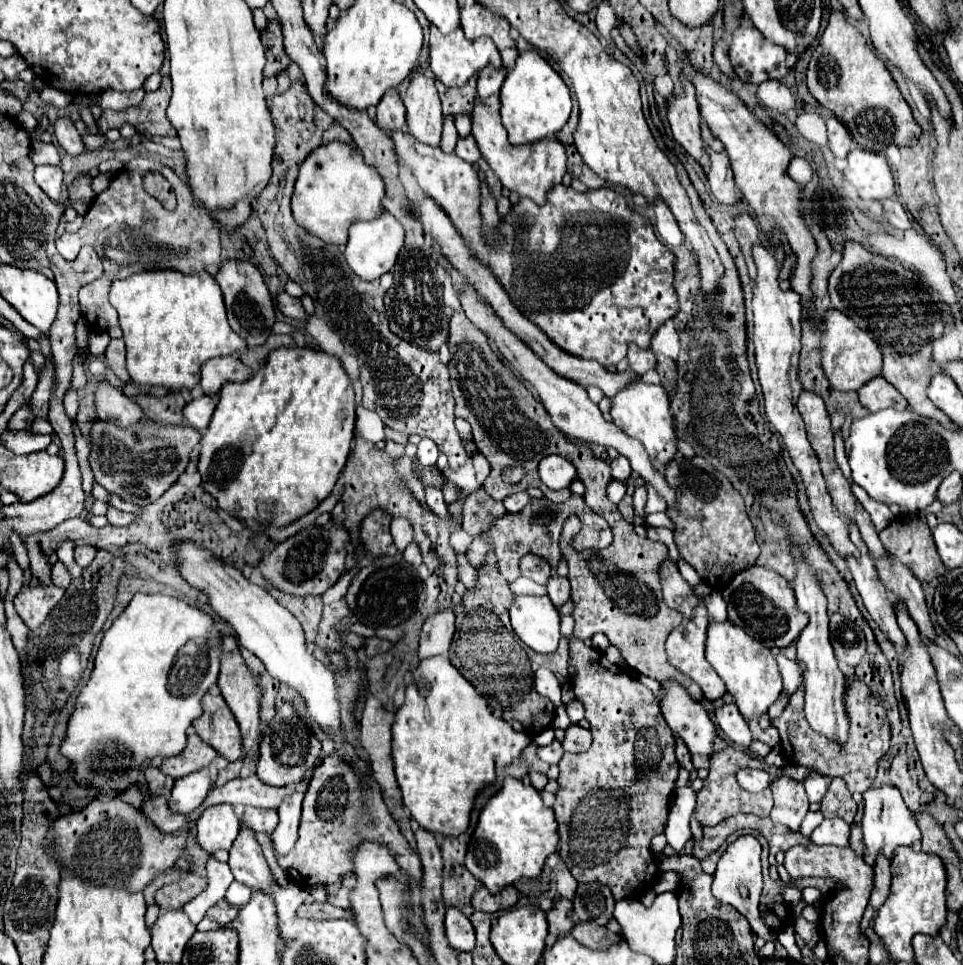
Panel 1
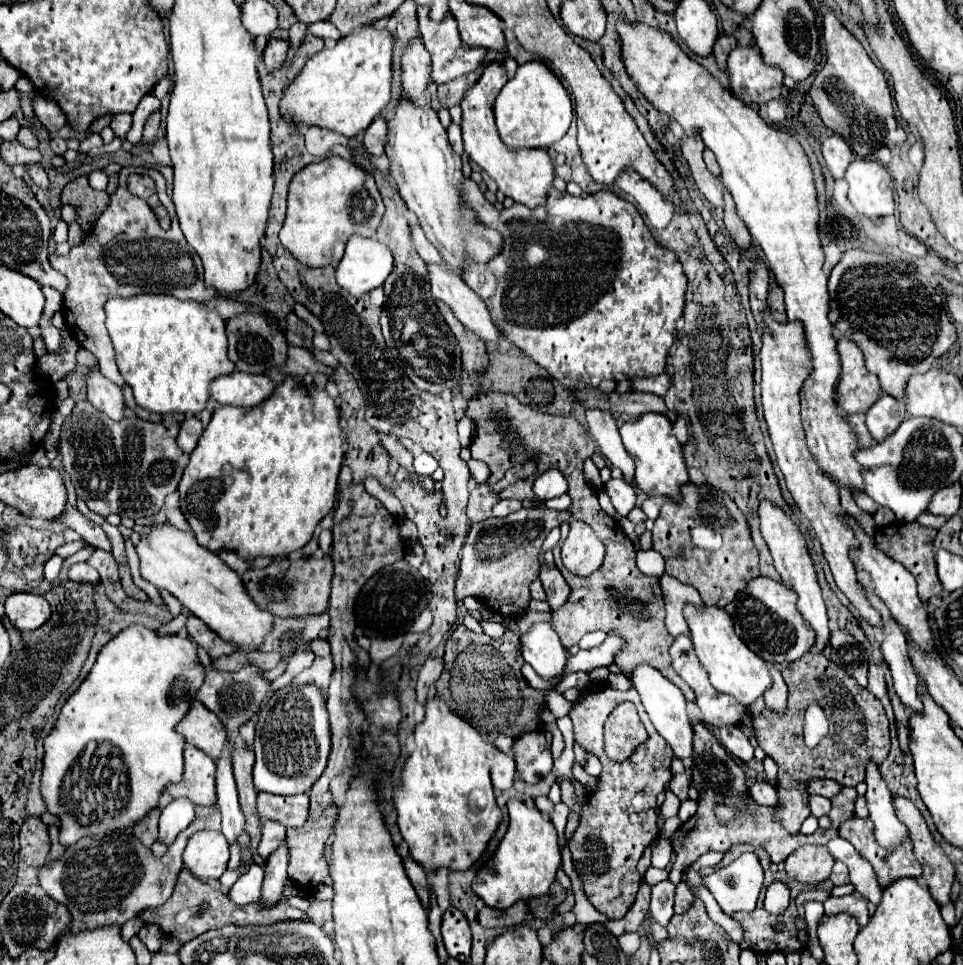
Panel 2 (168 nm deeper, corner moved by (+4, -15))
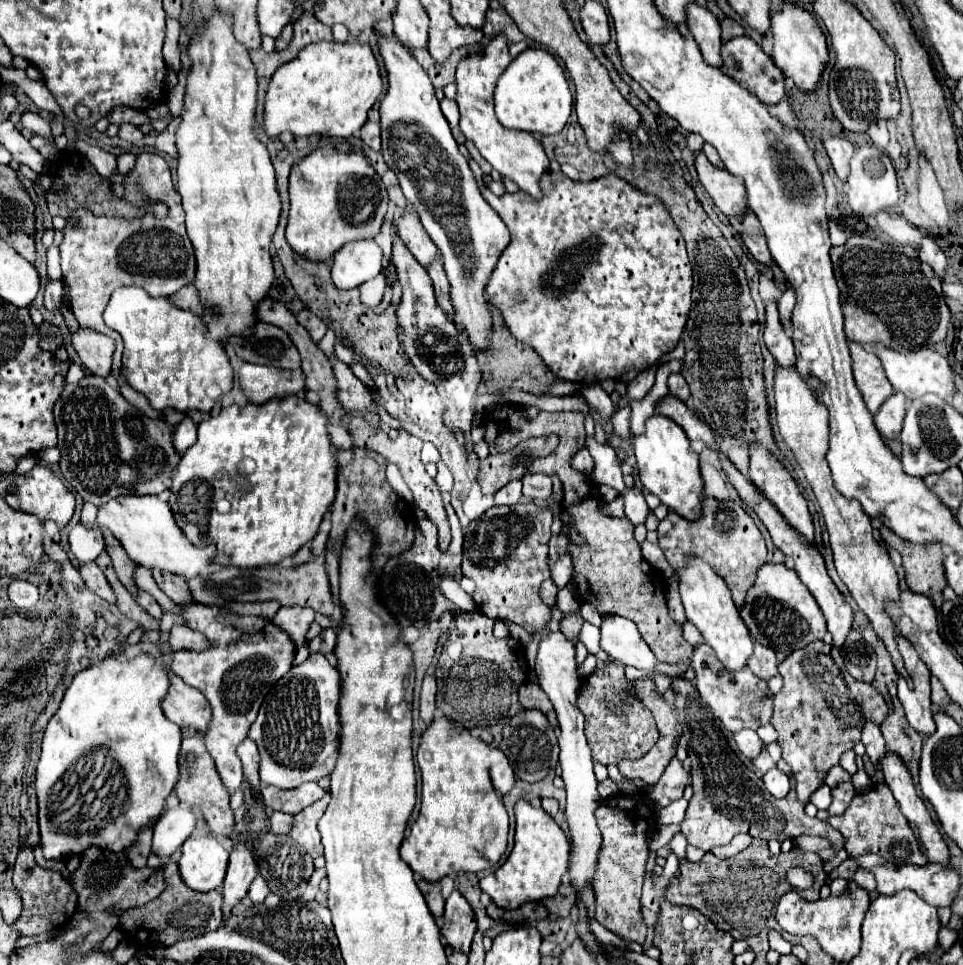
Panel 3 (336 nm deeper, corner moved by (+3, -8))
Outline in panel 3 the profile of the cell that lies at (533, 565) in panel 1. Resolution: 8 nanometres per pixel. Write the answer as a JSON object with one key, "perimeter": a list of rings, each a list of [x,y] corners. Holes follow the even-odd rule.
{"perimeter":[[[547,579],[547,581],[543,581],[541,583],[541,589],[539,589],[539,595],[541,595],[541,599],[543,599],[543,603],[545,605],[549,605],[549,607],[553,607],[555,605],[555,599],[557,599],[557,585],[551,581],[551,579]]]}

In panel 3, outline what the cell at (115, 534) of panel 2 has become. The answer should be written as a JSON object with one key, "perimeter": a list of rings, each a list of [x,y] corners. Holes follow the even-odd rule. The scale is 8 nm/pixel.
{"perimeter":[[[135,569],[133,581],[139,589],[153,595],[163,611],[179,613],[181,617],[185,617],[191,629],[201,631],[211,643],[211,649],[205,653],[177,651],[171,663],[171,671],[179,675],[187,685],[199,689],[211,703],[213,719],[211,727],[205,733],[205,745],[217,765],[217,773],[227,793],[233,795],[243,781],[243,765],[235,753],[235,747],[247,737],[247,731],[255,721],[259,705],[269,689],[293,667],[291,661],[295,657],[295,647],[289,635],[275,627],[269,619],[239,617],[221,607],[209,605],[191,605],[187,613],[183,613],[183,609],[175,609],[175,605],[171,605],[171,599],[155,585],[149,569]]]}

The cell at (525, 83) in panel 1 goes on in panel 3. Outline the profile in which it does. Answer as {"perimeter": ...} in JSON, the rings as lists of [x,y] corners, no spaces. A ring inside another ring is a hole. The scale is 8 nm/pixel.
{"perimeter":[[[525,49],[515,57],[495,87],[495,113],[503,127],[535,135],[555,135],[569,121],[573,95],[563,67],[545,49]]]}

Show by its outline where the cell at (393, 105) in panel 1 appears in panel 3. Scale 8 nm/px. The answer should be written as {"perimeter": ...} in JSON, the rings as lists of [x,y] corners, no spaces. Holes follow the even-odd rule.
{"perimeter":[[[367,121],[361,129],[361,139],[365,145],[369,145],[371,149],[379,151],[381,149],[381,127],[379,123],[373,123],[373,121]]]}

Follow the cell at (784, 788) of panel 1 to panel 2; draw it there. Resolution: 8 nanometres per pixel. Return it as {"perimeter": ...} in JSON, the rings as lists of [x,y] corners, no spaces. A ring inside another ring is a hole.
{"perimeter":[[[806,652],[800,660],[782,670],[788,686],[788,700],[782,712],[764,708],[753,722],[758,745],[778,765],[778,818],[790,832],[798,832],[802,820],[808,818],[808,782],[814,778],[836,780],[843,786],[858,786],[864,782],[864,770],[868,760],[882,764],[890,750],[888,718],[878,698],[866,688],[858,686],[838,664],[828,660],[820,652]],[[818,700],[826,718],[830,720],[830,732],[816,748],[808,748],[802,740],[802,716],[806,704]],[[800,766],[800,770],[798,770]]]}

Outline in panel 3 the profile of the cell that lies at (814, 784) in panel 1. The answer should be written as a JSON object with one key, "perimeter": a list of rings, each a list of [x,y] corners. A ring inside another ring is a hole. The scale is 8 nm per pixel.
{"perimeter":[[[821,785],[813,795],[811,795],[811,803],[817,809],[827,809],[831,805],[831,789],[829,785]]]}

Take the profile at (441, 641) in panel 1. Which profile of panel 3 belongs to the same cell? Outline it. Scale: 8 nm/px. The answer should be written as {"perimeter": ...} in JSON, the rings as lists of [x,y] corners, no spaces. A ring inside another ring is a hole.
{"perimeter":[[[425,675],[423,687],[421,687],[421,717],[429,725],[435,715],[435,677]]]}

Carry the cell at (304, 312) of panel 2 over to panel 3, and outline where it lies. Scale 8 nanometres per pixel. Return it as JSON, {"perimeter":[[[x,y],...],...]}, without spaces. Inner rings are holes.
{"perimeter":[[[327,329],[325,336],[317,345],[327,357],[333,357],[335,356],[334,345],[336,343],[336,340],[337,337],[334,331],[331,329]]]}

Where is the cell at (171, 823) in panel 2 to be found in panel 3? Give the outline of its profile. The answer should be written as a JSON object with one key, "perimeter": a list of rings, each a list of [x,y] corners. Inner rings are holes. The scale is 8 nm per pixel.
{"perimeter":[[[147,641],[123,645],[121,651],[113,651],[95,667],[79,671],[67,687],[59,711],[47,723],[35,779],[45,859],[65,859],[71,853],[81,853],[87,845],[125,849],[135,841],[135,833],[139,833],[147,821],[157,821],[153,853],[159,857],[171,857],[193,833],[195,815],[191,807],[179,805],[165,811],[165,799],[179,779],[177,759],[183,733],[163,715],[161,705],[169,693],[169,679],[167,669],[161,663],[155,663],[155,655],[151,653],[153,649],[155,645]]]}

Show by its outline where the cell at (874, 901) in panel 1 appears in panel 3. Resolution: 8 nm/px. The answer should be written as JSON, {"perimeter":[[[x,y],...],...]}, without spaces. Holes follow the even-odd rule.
{"perimeter":[[[887,787],[871,789],[865,795],[855,795],[847,811],[841,817],[831,817],[829,823],[833,829],[843,833],[845,847],[855,847],[855,853],[877,853],[891,863],[927,863],[927,857],[921,853],[913,829],[909,827],[905,815],[899,811],[897,801]]]}

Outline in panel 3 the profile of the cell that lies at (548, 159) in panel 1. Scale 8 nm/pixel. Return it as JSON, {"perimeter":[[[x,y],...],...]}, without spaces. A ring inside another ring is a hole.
{"perimeter":[[[497,35],[485,47],[483,55],[467,57],[459,63],[459,69],[456,70],[455,75],[457,85],[455,100],[460,112],[459,127],[461,127],[463,135],[475,143],[479,153],[493,165],[495,171],[499,171],[503,177],[517,183],[521,191],[539,199],[541,197],[539,179],[549,167],[549,159],[547,159],[541,143],[531,133],[511,133],[509,129],[503,129],[503,125],[499,125],[494,110],[495,83],[503,75],[503,71],[507,69],[509,63],[511,63],[511,57],[507,51],[505,35]]]}

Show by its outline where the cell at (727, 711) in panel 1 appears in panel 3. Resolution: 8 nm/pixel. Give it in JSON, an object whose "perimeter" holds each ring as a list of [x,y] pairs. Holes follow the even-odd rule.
{"perimeter":[[[743,729],[743,731],[735,733],[735,743],[737,743],[739,751],[741,751],[745,757],[749,757],[749,759],[755,759],[755,757],[759,755],[759,751],[763,749],[761,739],[759,739],[757,733],[751,731],[751,729]]]}

